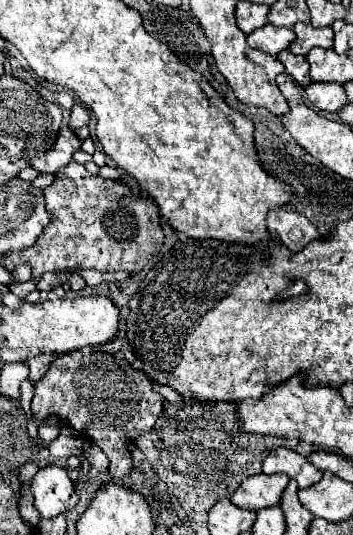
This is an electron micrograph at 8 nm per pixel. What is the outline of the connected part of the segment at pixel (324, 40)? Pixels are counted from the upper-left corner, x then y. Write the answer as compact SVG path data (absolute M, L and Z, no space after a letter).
M295 23L293 31L295 31L297 39L289 45L289 51L295 53L295 55L307 55L313 47L323 47L323 49L333 47L333 31L331 31L331 27L315 29L309 23Z

